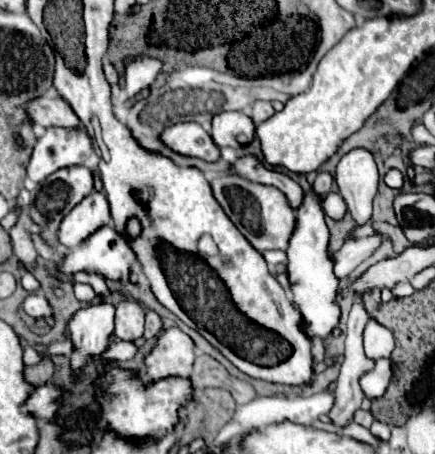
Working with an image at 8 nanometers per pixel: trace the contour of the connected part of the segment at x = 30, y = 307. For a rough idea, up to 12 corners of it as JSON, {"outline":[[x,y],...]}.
{"outline":[[29,294],[21,308],[53,324],[53,310],[43,294]]}

